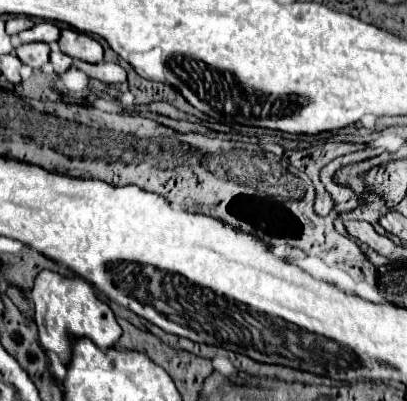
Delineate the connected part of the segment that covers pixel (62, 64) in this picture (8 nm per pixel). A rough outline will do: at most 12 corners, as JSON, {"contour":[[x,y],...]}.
{"contour":[[51,47],[51,63],[55,73],[65,73],[73,59],[63,55],[59,47]]}

